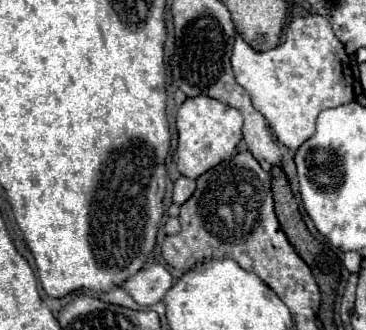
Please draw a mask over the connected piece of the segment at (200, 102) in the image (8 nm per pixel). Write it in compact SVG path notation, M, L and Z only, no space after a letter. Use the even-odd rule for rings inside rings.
M188 97L178 113L176 113L176 127L178 127L178 149L173 160L178 171L184 177L198 179L208 169L216 167L218 163L230 159L236 153L236 145L242 139L242 115L238 109L212 99L212 97Z

